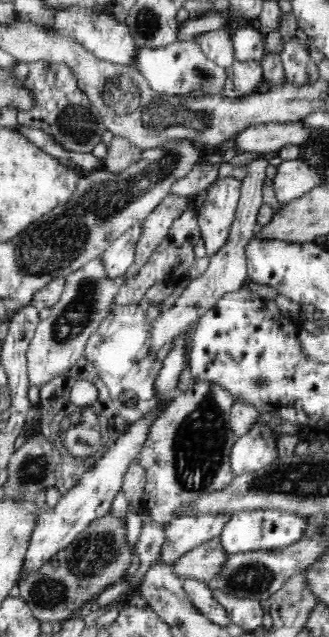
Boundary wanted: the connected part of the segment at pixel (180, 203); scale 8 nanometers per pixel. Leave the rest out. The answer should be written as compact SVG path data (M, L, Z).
M169 192L154 211L141 221L141 234L136 245L135 261L122 278L135 274L148 262L156 247L166 239L174 221L187 209L190 198L192 197L180 197Z

